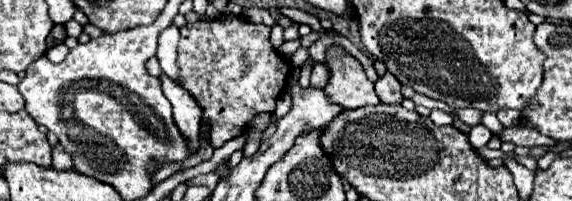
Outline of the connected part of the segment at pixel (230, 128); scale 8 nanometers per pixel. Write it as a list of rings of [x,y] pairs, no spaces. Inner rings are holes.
[[[218,16],[212,22],[196,22],[180,28],[178,66],[180,86],[186,88],[202,108],[202,118],[210,122],[214,148],[240,136],[258,112],[274,108],[274,92],[286,86],[290,62],[270,44],[270,28],[250,24],[242,16]]]

